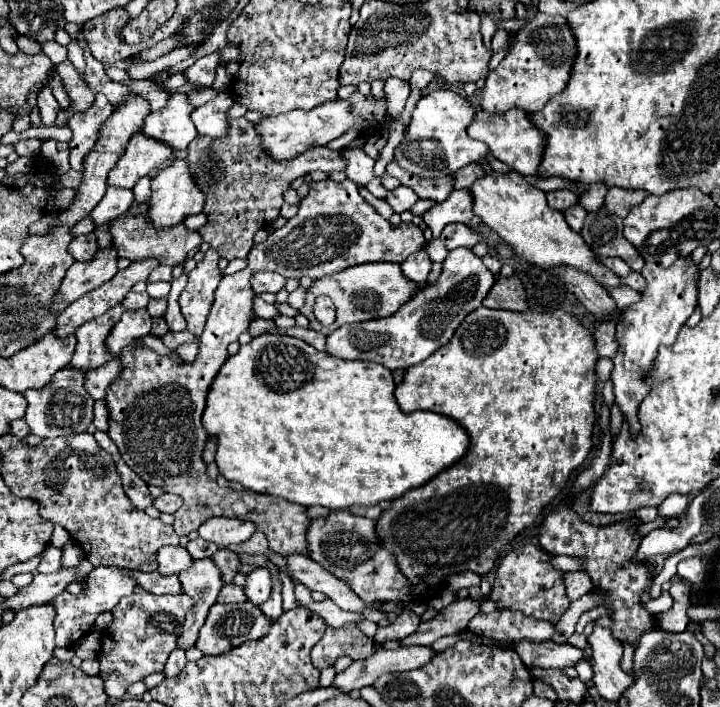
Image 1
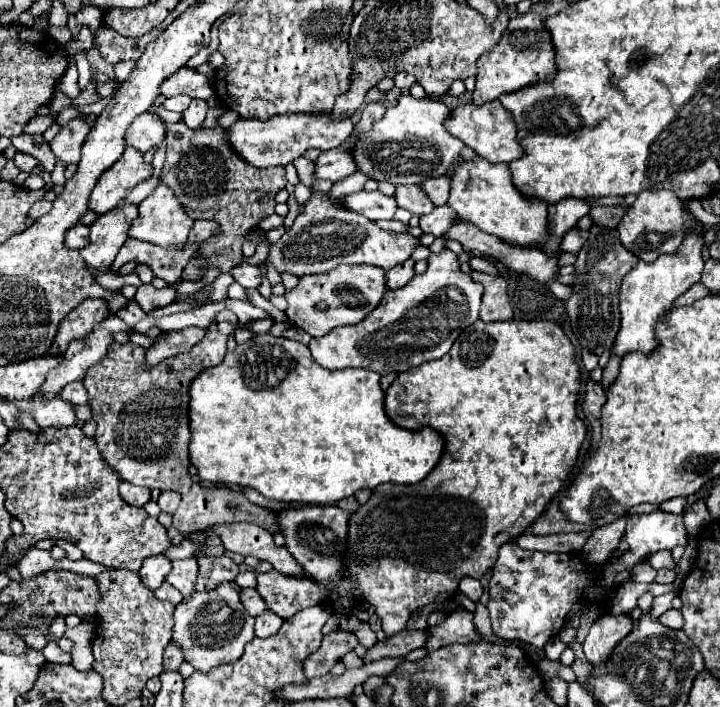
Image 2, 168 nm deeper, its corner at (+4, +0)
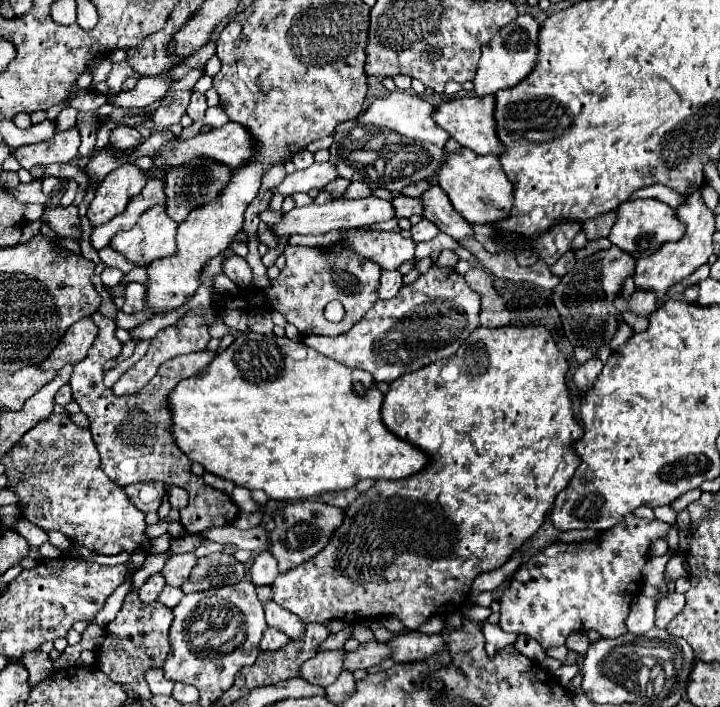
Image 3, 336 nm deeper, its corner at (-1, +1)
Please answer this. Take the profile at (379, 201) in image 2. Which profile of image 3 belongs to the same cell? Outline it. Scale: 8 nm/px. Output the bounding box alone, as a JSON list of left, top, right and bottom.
[272,195,394,237]

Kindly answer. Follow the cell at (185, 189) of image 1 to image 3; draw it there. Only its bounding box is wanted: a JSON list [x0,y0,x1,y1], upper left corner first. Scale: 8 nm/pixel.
[112,205,178,265]

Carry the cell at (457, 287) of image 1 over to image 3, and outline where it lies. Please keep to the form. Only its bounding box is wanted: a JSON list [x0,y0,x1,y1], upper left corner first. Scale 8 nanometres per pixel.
[304,265,480,383]

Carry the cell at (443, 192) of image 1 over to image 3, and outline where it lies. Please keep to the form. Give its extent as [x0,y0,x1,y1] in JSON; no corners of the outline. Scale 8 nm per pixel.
[392,193,424,217]

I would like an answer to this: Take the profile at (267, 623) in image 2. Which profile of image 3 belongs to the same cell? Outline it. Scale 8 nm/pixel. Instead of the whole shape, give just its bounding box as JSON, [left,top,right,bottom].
[260,627,290,651]

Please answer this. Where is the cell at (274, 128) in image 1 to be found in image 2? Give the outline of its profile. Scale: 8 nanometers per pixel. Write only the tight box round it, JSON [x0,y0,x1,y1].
[227,116,351,168]

